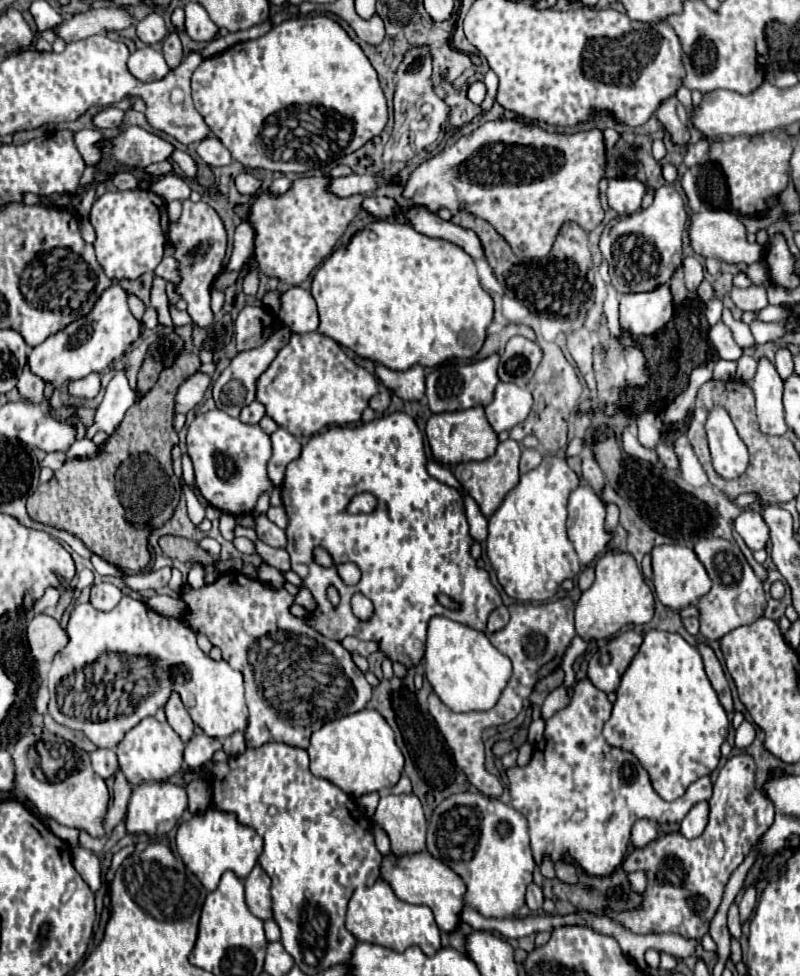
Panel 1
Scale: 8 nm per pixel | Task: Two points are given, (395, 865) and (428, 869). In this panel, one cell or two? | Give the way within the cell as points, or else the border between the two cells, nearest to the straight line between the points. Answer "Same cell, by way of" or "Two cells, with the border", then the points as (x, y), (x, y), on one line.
Same cell, by way of (412, 867)

